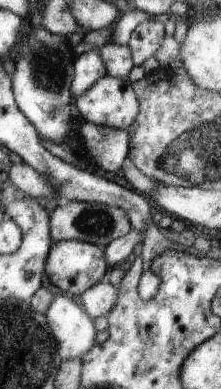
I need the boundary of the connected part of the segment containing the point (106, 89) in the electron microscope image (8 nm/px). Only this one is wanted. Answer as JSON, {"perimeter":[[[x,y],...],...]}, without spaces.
{"perimeter":[[[106,74],[78,96],[77,112],[84,121],[95,125],[126,131],[140,114],[140,100],[128,78]]]}

